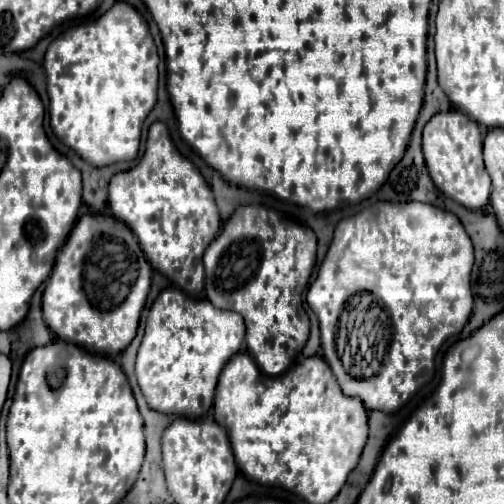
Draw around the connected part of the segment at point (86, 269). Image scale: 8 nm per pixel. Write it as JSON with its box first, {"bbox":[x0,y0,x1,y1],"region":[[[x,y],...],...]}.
{"bbox":[42,215,152,357],"region":[[[82,215],[72,229],[68,241],[58,251],[56,265],[46,279],[46,289],[42,295],[42,311],[44,321],[52,329],[52,333],[68,343],[76,343],[86,351],[116,357],[120,355],[136,337],[140,311],[146,303],[146,295],[150,289],[152,267],[146,261],[136,235],[128,229],[126,223],[118,221],[112,215]]]}

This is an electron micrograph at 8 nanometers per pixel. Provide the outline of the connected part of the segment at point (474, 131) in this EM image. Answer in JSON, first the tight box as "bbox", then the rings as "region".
{"bbox":[422,111,490,209],"region":[[[460,111],[436,113],[422,131],[422,149],[434,185],[456,203],[468,209],[482,209],[490,197],[490,175],[482,161],[482,135],[476,121]]]}

